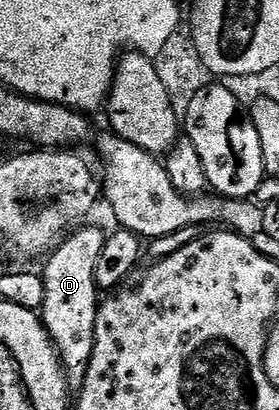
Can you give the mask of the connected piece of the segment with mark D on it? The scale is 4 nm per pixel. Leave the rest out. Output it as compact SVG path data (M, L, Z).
M94 225L88 226L87 229L82 228L75 228L45 258L46 266L40 269L44 283L44 303L40 310L42 326L48 331L50 340L58 351L62 372L66 375L66 384L74 391L81 390L94 350L96 315L100 304L96 263L100 263L100 251L104 251L108 236L107 230L97 229Z

